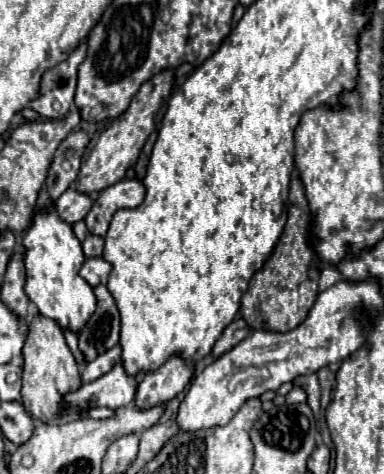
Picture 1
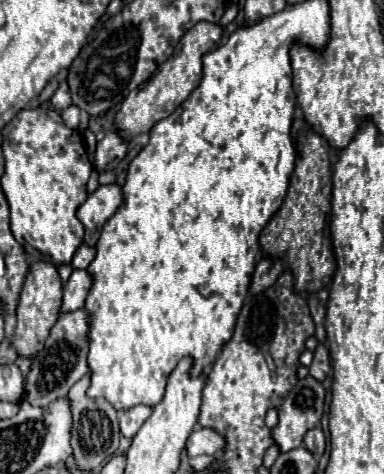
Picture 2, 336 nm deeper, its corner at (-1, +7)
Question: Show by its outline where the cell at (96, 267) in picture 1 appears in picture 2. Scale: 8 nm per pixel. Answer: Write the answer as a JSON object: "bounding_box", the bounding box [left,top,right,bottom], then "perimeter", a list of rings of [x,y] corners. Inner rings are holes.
{"bounding_box":[61,270,91,314],"perimeter":[[[73,270],[71,278],[67,280],[67,284],[63,288],[61,314],[83,308],[89,290],[91,290],[91,276],[87,274],[87,270]]]}

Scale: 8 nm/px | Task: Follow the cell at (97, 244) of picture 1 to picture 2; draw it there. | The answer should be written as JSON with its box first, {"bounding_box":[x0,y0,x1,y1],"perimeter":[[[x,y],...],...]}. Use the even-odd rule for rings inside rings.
{"bounding_box":[71,244,95,270],"perimeter":[[[81,244],[81,246],[77,248],[77,252],[73,254],[71,266],[73,266],[75,270],[85,270],[85,268],[91,264],[93,258],[95,258],[95,250],[89,248],[89,246],[85,246],[85,244]]]}

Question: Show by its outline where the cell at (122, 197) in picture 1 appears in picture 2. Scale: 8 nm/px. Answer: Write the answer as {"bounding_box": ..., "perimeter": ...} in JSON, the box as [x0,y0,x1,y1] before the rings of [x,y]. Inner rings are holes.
{"bounding_box":[77,184,123,246],"perimeter":[[[109,184],[109,186],[99,186],[77,208],[77,218],[85,226],[83,242],[87,246],[95,246],[97,244],[103,224],[115,214],[115,210],[121,206],[121,202],[123,202],[121,188],[117,184]]]}

